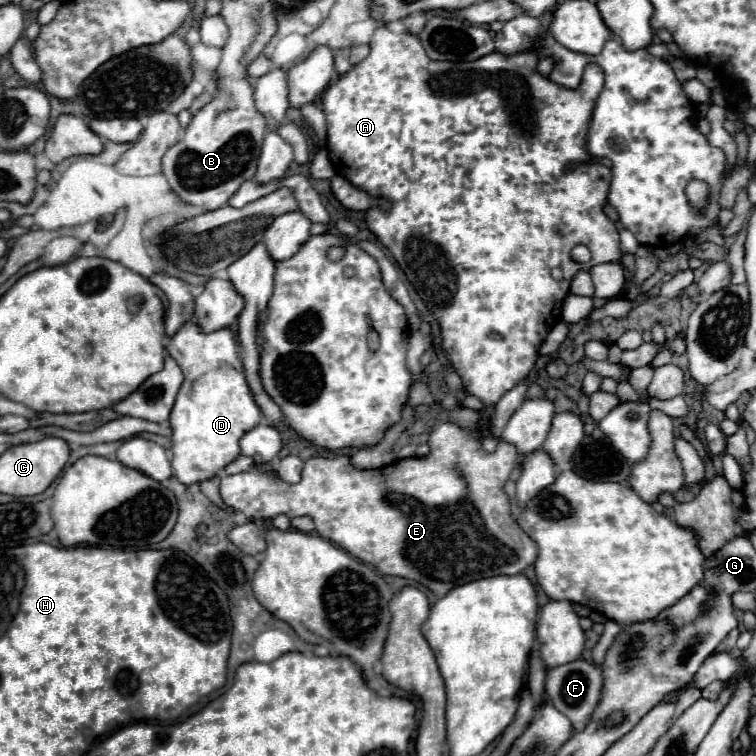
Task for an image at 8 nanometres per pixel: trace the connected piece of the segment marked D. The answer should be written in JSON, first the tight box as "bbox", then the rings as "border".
{"bbox":[166,319,262,485],"border":[[[194,319],[188,321],[168,341],[166,349],[168,349],[170,357],[184,371],[184,383],[178,391],[174,409],[170,413],[172,453],[174,453],[172,455],[172,469],[174,469],[174,475],[178,477],[178,481],[184,483],[184,485],[198,483],[202,479],[214,477],[224,465],[234,461],[240,455],[240,443],[238,443],[240,437],[262,421],[262,411],[260,411],[260,407],[258,407],[258,403],[252,395],[252,389],[246,381],[244,365],[242,365],[242,359],[238,357],[236,347],[238,347],[236,333],[230,327],[218,329],[218,331],[212,331],[212,333],[204,333]]]}

